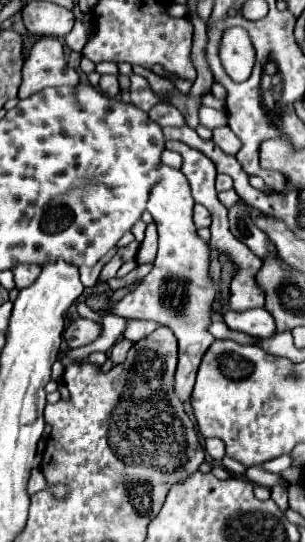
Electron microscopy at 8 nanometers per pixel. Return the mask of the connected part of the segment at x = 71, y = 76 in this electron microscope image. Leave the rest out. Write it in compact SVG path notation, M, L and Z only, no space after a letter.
M41 38L33 44L25 66L19 98L41 92L47 86L77 86L79 74L69 68L63 56L63 44L57 38Z

